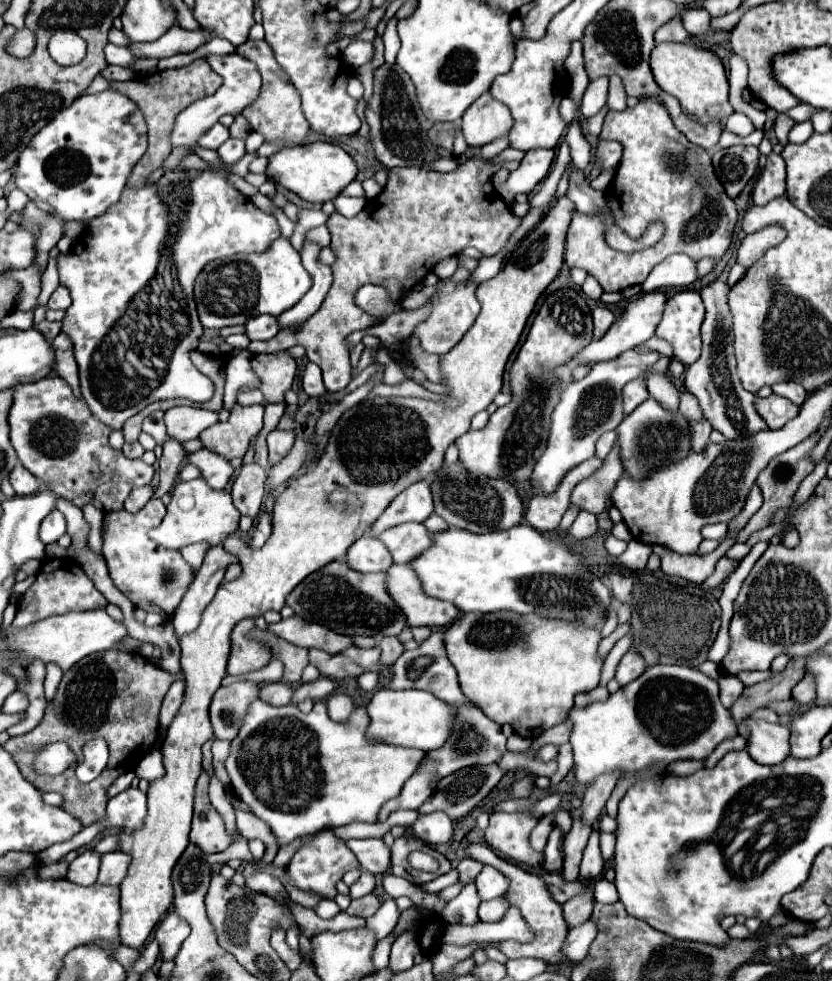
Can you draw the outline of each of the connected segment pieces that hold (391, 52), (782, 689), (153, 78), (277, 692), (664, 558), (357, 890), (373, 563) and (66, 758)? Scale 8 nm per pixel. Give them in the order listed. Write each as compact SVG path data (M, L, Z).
M394 16L387 24L386 29L382 35L384 44L384 58L386 63L395 63L397 53L400 49L400 39L397 33L397 23L399 19Z
M808 657L792 659L780 673L770 673L770 677L762 683L756 683L752 687L746 687L740 699L730 707L730 713L736 723L744 721L744 717L750 717L752 711L766 707L772 701L784 701L790 697L794 685L804 677Z
M204 57L192 61L186 67L154 71L154 73L144 75L140 79L132 79L132 81L124 81L124 83L122 81L110 81L110 89L132 99L148 123L148 151L144 153L144 157L136 163L136 167L132 171L132 177L128 183L130 187L148 185L146 177L152 171L156 171L164 163L164 159L170 155L172 145L168 141L168 137L172 133L172 125L174 125L176 115L180 111L184 111L188 105L192 105L194 101L198 101L206 95L214 95L220 85L222 85L222 77L216 71L212 71L212 67L208 65L208 61L204 61Z
M266 683L260 687L260 695L258 699L270 703L270 705L288 705L290 699L292 699L292 685L288 683Z
M736 532L725 540L710 555L678 555L678 553L664 547L663 545L651 545L653 552L661 558L662 573L666 575L680 575L686 581L692 583L704 583L708 575L712 575L718 559L734 545Z
M364 871L362 877L360 877L352 887L350 887L350 897L352 897L352 899L358 899L358 897L364 897L366 893L372 893L374 883L376 883L374 875L368 873L368 871Z
M360 537L350 549L346 557L348 565L360 573L380 573L386 571L394 561L388 553L386 545L374 537Z
M48 743L38 749L34 759L34 769L40 775L60 775L74 761L76 761L76 755L66 743Z

